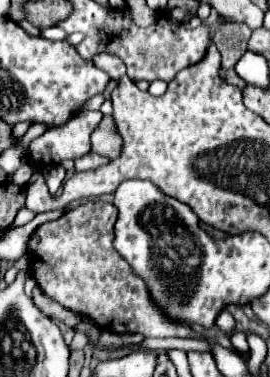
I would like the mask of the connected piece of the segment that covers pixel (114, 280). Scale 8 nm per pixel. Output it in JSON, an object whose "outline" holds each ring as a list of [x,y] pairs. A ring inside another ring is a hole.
{"outline":[[[89,200],[85,204],[79,204],[77,208],[69,210],[65,216],[53,222],[41,224],[27,244],[27,254],[31,260],[31,272],[41,286],[41,290],[63,304],[65,308],[75,310],[77,314],[85,314],[97,322],[101,330],[117,332],[117,334],[143,334],[147,338],[195,338],[195,340],[207,340],[199,336],[189,324],[183,324],[179,320],[169,318],[157,304],[151,300],[151,292],[147,292],[147,284],[135,272],[131,272],[131,266],[119,256],[119,252],[113,248],[113,224],[117,220],[117,208],[113,204],[101,202],[101,200]]]}

